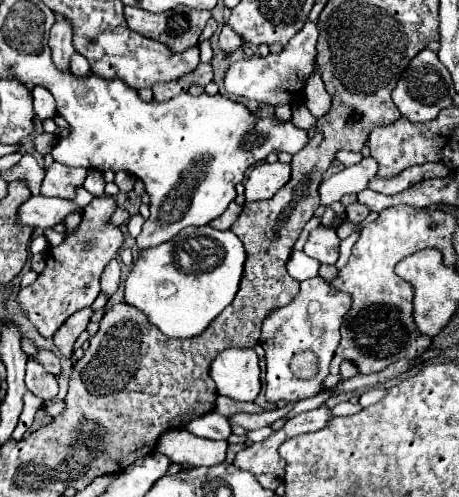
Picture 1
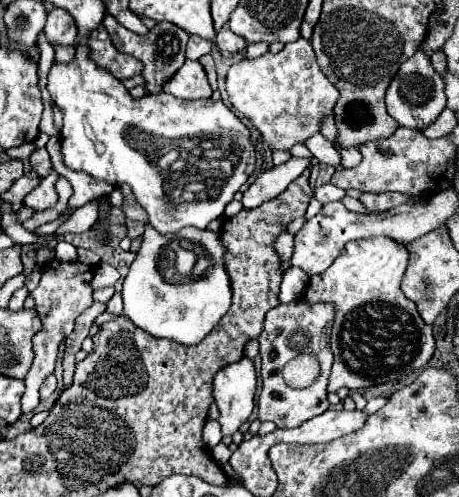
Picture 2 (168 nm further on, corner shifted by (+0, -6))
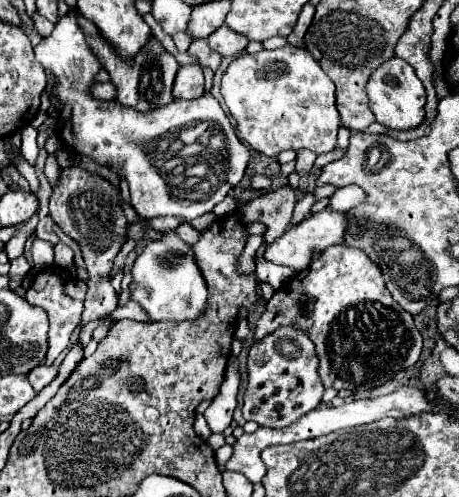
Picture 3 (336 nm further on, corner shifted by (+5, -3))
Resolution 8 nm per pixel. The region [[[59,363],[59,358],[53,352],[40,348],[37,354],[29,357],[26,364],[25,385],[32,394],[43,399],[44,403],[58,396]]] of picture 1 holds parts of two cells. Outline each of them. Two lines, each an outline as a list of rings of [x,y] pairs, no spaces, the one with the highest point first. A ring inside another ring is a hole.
[[[40,348],[37,354],[29,358],[33,359],[34,362],[41,364],[41,366],[43,366],[47,372],[50,372],[52,376],[59,376],[61,365],[59,364],[59,358],[57,358],[53,352]]]
[[[30,358],[26,364],[25,385],[32,394],[43,399],[44,403],[56,399],[60,390],[57,377]]]

